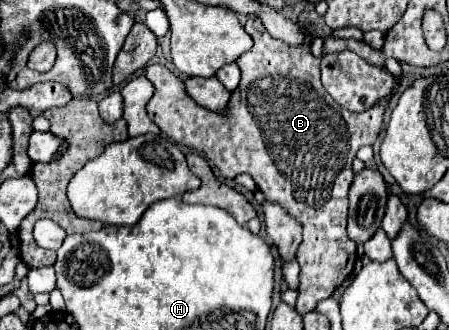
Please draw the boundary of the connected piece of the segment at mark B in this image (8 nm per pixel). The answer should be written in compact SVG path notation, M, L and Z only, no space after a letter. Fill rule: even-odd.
M249 18L243 26L245 32L253 38L253 48L237 58L237 66L241 68L241 84L231 94L231 104L225 114L209 112L201 108L185 90L181 78L177 78L169 68L161 64L151 64L145 68L145 78L155 86L153 98L147 104L149 118L161 128L161 132L175 140L177 144L185 144L213 162L219 176L225 180L233 180L237 174L247 172L255 180L257 188L265 194L267 200L279 202L289 210L291 216L301 220L303 224L303 242L297 250L297 260L301 264L299 274L299 298L297 312L307 314L313 312L321 300L333 296L333 292L343 284L345 278L353 272L355 266L355 250L357 244L347 236L347 192L353 182L351 164L361 146L373 144L383 128L383 112L389 100L381 100L373 110L353 114L333 102L333 98L325 92L319 80L319 58L311 54L313 36L309 34L309 44L301 44L301 48L293 48L283 40L273 38L261 20Z

